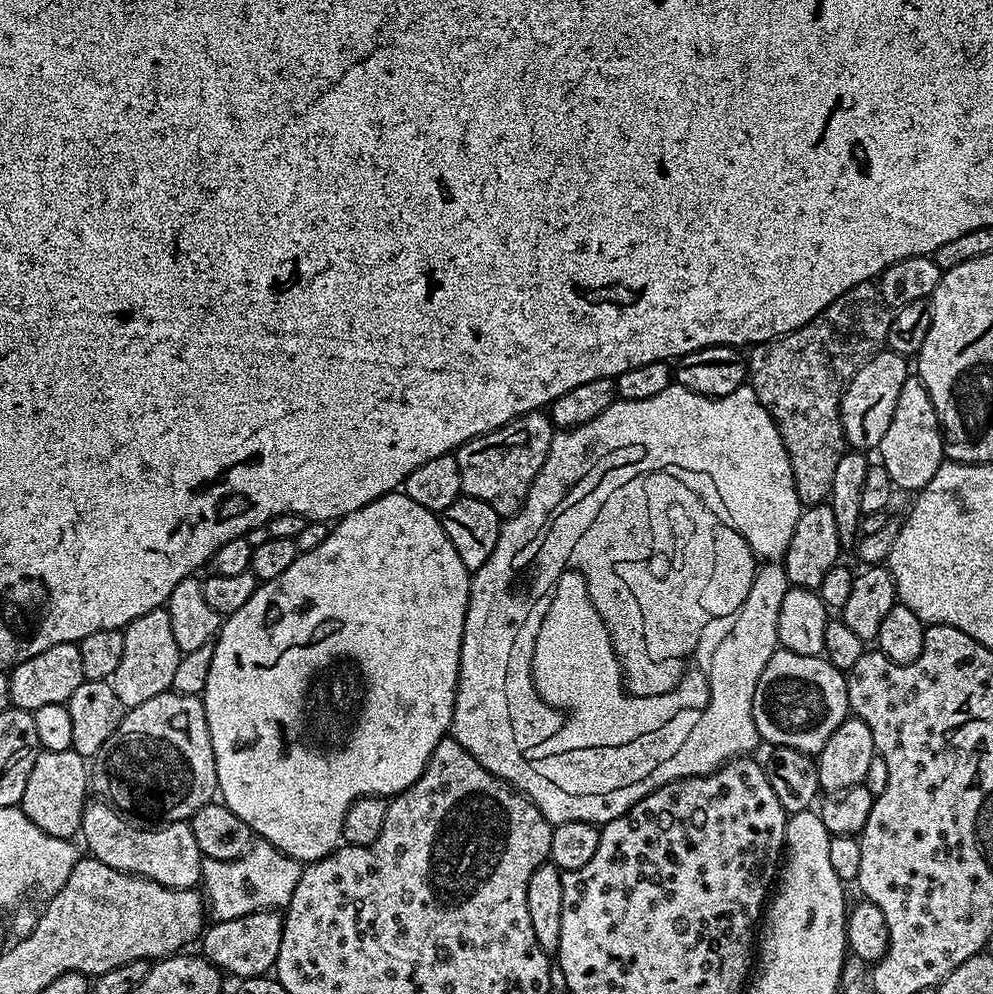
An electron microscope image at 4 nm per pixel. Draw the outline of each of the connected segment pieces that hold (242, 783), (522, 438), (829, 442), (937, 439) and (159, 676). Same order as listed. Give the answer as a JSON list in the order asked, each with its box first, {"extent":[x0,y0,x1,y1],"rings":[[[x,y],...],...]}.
[{"extent":[202,490,471,862],"rings":[[[397,490],[388,492],[382,498],[354,510],[348,516],[341,516],[331,525],[326,542],[322,542],[322,546],[314,546],[314,550],[299,553],[296,560],[290,562],[290,567],[287,570],[278,574],[278,578],[263,581],[257,587],[256,593],[250,598],[250,602],[246,602],[246,606],[242,606],[242,610],[238,610],[233,616],[227,617],[221,623],[220,631],[214,641],[216,649],[214,650],[214,658],[210,662],[210,678],[206,678],[206,686],[202,693],[204,709],[206,710],[206,726],[210,730],[210,742],[214,746],[216,786],[219,799],[223,804],[234,814],[238,814],[238,818],[242,818],[242,822],[249,824],[253,833],[263,843],[273,844],[275,848],[282,850],[282,854],[301,862],[321,860],[341,847],[344,839],[344,819],[348,813],[348,807],[354,801],[361,800],[363,796],[391,798],[400,792],[405,792],[410,786],[414,786],[414,782],[418,782],[422,770],[426,770],[434,746],[438,746],[438,742],[449,735],[452,727],[456,687],[458,686],[458,666],[462,654],[462,634],[466,626],[466,610],[468,609],[471,585],[470,569],[462,566],[462,558],[458,558],[458,550],[454,550],[450,538],[446,538],[446,530],[440,524],[440,516],[435,512],[426,510],[426,506],[418,506],[418,502],[414,502],[414,498],[410,498],[402,490]]]},{"extent":[454,411,554,518],"rings":[[[543,411],[518,416],[498,430],[467,440],[454,455],[462,474],[461,493],[473,496],[490,506],[501,518],[513,516],[526,502],[530,486],[546,462],[554,425]]]},{"extent":[748,282,893,505],"rings":[[[872,282],[859,284],[846,290],[842,298],[830,302],[830,306],[826,306],[826,310],[819,312],[806,326],[751,349],[752,356],[750,352],[748,360],[750,386],[782,434],[782,442],[794,470],[794,486],[798,490],[801,505],[823,504],[832,495],[834,470],[838,470],[838,462],[846,451],[840,421],[840,395],[865,362],[885,351],[892,318],[893,313],[880,297],[879,287]]]},{"extent":[878,374,945,494],"rings":[[[912,374],[906,382],[902,382],[902,391],[898,394],[898,406],[894,406],[894,418],[890,418],[890,430],[882,438],[878,449],[879,463],[883,464],[886,474],[890,474],[893,485],[897,489],[905,488],[909,494],[915,494],[934,478],[940,464],[945,463],[944,434],[940,430],[940,419],[934,410],[934,402],[926,390],[926,386],[920,381],[919,375]]]},{"extent":[110,607,182,709],"rings":[[[167,607],[155,608],[142,614],[142,618],[134,618],[123,629],[123,634],[126,647],[122,649],[122,663],[110,683],[114,694],[118,694],[125,709],[129,709],[171,689],[174,670],[178,670],[182,653],[178,642],[174,642],[174,629],[170,627]]]}]

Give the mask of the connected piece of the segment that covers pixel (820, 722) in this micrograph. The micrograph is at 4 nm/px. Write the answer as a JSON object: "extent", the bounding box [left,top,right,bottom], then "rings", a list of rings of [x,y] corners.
{"extent":[754,650,850,754],"rings":[[[778,650],[770,658],[770,662],[766,662],[766,670],[762,670],[762,678],[758,678],[758,686],[754,690],[754,722],[756,729],[760,735],[761,741],[767,742],[769,745],[777,748],[793,748],[794,750],[802,750],[809,754],[819,754],[822,746],[826,746],[826,742],[830,739],[830,734],[834,734],[834,730],[838,730],[838,726],[842,726],[842,722],[849,719],[850,709],[848,706],[848,682],[845,673],[839,672],[829,660],[825,660],[823,656],[807,656],[806,654],[794,654]]]}

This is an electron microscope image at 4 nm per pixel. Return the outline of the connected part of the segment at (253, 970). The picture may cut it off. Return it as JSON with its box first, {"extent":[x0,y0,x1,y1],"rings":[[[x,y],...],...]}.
{"extent":[203,910,284,978],"rings":[[[276,910],[246,914],[242,918],[217,920],[207,925],[203,933],[204,959],[210,961],[221,973],[228,972],[235,978],[263,976],[273,971],[278,950],[282,946],[284,922],[281,913]]]}

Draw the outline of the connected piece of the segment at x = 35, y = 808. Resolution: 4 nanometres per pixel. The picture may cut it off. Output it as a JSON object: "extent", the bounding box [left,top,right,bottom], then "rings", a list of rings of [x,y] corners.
{"extent":[18,748,90,840],"rings":[[[73,748],[50,750],[49,752],[42,750],[34,762],[34,770],[30,770],[30,778],[26,782],[26,791],[22,794],[18,806],[26,814],[26,818],[30,822],[34,822],[34,826],[38,826],[38,830],[42,830],[54,838],[72,840],[80,831],[84,806],[89,803],[89,800],[90,768],[85,757],[79,756]]]}

